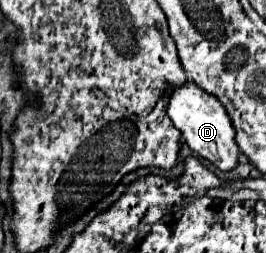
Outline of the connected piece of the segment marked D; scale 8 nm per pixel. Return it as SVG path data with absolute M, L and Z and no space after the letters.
M184 82L182 86L176 86L168 96L168 108L166 108L172 124L182 132L186 144L200 156L212 162L220 170L232 170L238 164L238 146L234 140L234 126L228 118L228 112L216 100L212 94L206 94L200 86L194 82Z

